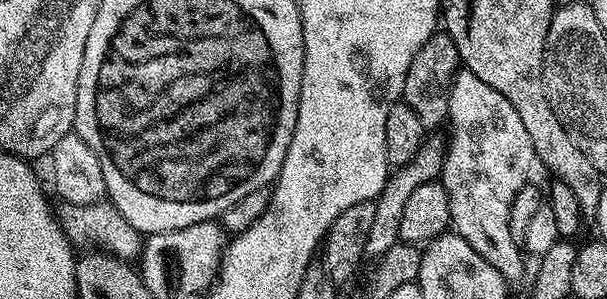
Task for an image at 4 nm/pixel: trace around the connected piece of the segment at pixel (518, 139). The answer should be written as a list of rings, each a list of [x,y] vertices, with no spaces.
[[[466,71],[456,73],[451,84],[447,121],[451,125],[451,141],[449,137],[445,145],[441,180],[449,195],[450,228],[459,233],[461,239],[465,239],[465,243],[469,243],[469,247],[473,247],[473,251],[477,251],[477,255],[489,263],[489,267],[497,267],[508,283],[522,282],[525,253],[520,242],[513,239],[513,231],[509,231],[509,207],[513,199],[517,199],[517,191],[528,184],[527,172],[531,165],[536,164],[533,142],[529,140],[513,103],[509,103],[501,91],[493,91],[489,83]]]

